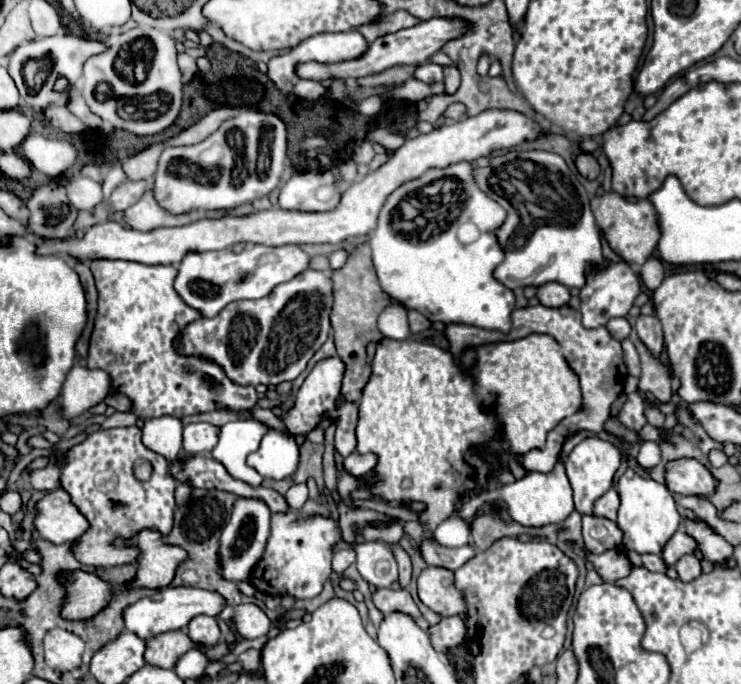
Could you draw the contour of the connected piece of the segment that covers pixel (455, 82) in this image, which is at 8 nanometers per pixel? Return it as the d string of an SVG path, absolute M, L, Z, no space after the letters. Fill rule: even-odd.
M444 67L444 93L454 95L458 91L460 85L460 73L456 71L456 67Z

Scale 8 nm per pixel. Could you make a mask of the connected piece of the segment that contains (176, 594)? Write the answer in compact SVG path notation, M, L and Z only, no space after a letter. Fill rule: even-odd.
M164 587L164 589L156 591L154 595L142 597L140 601L128 605L122 611L122 619L124 619L124 627L128 631L132 631L140 639L148 641L160 633L186 627L190 623L190 619L196 615L216 617L224 609L224 605L226 605L224 599L214 591L204 591L204 589L196 589L196 587Z

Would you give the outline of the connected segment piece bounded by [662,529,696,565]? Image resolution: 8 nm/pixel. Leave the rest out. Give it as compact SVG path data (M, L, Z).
M678 529L676 535L672 535L672 539L666 543L662 551L662 559L666 565L674 565L682 555L694 553L694 549L696 549L696 541L690 535L686 535L684 529Z

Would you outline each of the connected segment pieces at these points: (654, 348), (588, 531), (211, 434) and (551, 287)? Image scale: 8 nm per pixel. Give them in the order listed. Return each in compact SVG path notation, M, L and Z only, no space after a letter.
M640 315L638 321L636 321L636 331L638 331L638 337L640 341L648 347L648 351L652 353L652 357L660 357L662 349L664 349L664 335L662 335L662 325L660 321L650 315L650 317L644 317Z
M583 515L584 545L590 553L604 553L608 549L620 547L620 539L624 537L624 531L616 527L610 519L600 519L596 515Z
M190 423L184 427L184 451L192 455L210 453L218 443L218 429L210 423Z
M544 283L538 287L538 299L546 307L562 307L570 301L570 291L560 283Z

